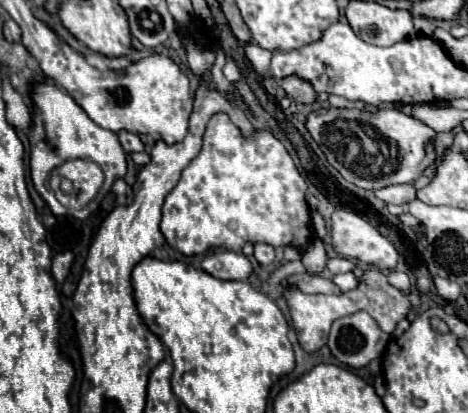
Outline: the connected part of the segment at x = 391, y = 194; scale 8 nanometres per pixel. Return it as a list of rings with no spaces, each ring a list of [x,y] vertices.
[[[391,185],[391,187],[375,191],[375,195],[379,199],[383,199],[385,203],[397,203],[397,205],[401,205],[401,203],[413,201],[415,187],[413,185]]]

